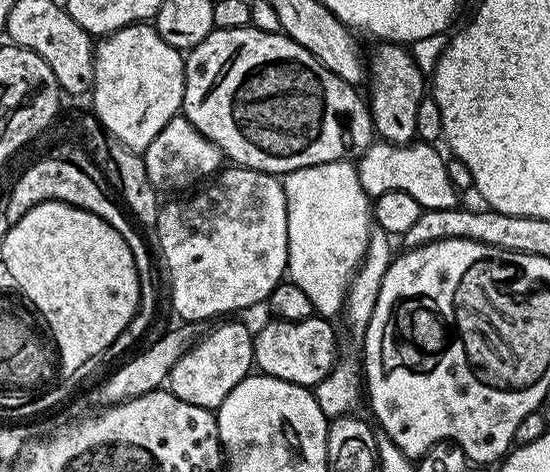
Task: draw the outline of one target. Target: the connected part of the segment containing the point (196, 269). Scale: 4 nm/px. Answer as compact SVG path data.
M227 166L222 169L206 185L204 192L192 191L188 200L171 200L162 205L159 217L153 229L154 235L159 235L159 248L163 251L163 260L167 263L167 272L171 275L171 304L175 312L183 322L200 322L207 320L210 316L223 318L226 312L239 312L242 308L251 308L254 304L262 305L272 290L279 284L284 283L287 270L287 203L285 202L285 190L283 181L278 175L269 172L258 172L252 168L240 168L238 166Z

